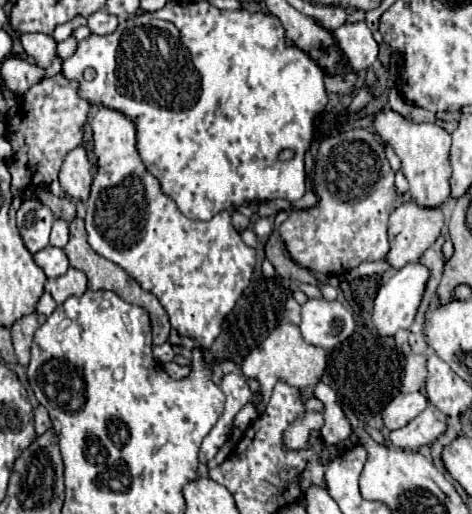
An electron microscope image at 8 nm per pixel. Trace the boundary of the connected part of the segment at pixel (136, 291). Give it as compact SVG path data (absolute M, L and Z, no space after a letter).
M76 218L76 220L72 222L72 226L70 226L70 242L68 242L66 248L64 248L64 252L66 252L68 260L70 260L70 266L82 270L82 272L88 276L88 288L90 288L90 290L112 290L112 292L116 292L122 300L128 300L130 304L140 304L142 308L146 308L148 314L150 314L150 318L152 318L154 344L156 344L156 346L164 344L164 342L168 340L168 334L170 334L170 322L168 322L168 314L166 314L166 310L162 308L162 304L158 302L158 298L156 298L152 292L146 292L146 290L144 290L136 280L132 280L132 278L128 276L128 272L124 272L120 266L116 266L116 264L108 262L106 258L98 256L98 254L90 248L90 244L88 244L86 238L88 238L88 234L86 234L86 228L84 228L84 220L82 220L82 218Z

